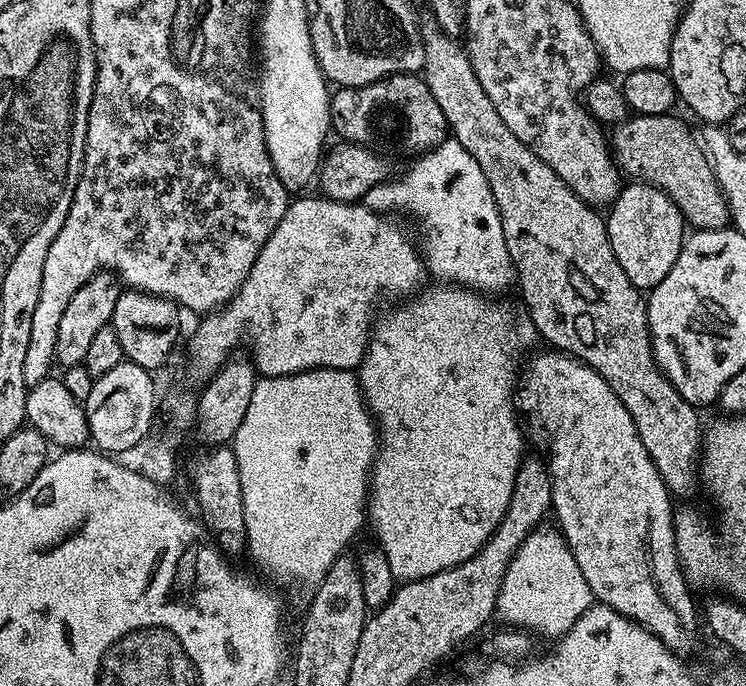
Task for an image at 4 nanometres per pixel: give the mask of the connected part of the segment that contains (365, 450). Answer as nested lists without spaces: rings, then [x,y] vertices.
[[[315,368],[309,372],[299,372],[298,374],[290,374],[289,376],[265,376],[257,379],[256,385],[254,386],[254,394],[250,394],[250,407],[246,409],[246,418],[242,418],[242,426],[238,426],[238,430],[232,435],[230,447],[234,458],[238,462],[238,479],[242,481],[242,510],[246,514],[246,538],[248,539],[246,545],[247,555],[252,555],[253,562],[256,563],[266,575],[273,576],[274,579],[281,580],[284,584],[297,581],[302,587],[308,588],[308,590],[315,589],[316,585],[323,582],[324,575],[330,570],[330,566],[333,562],[336,561],[339,556],[345,555],[347,548],[344,547],[355,538],[356,531],[358,531],[363,524],[365,527],[366,524],[366,501],[370,487],[372,464],[376,460],[378,451],[378,429],[375,420],[372,419],[372,413],[368,411],[368,405],[364,402],[364,396],[360,392],[360,381],[357,373],[346,368]]]

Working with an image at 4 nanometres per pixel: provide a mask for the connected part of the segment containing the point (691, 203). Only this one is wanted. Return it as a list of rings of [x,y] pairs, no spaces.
[[[676,114],[629,115],[628,119],[611,129],[610,147],[625,177],[632,176],[628,178],[666,193],[693,229],[705,232],[729,227],[728,203],[714,178],[714,170],[694,132]]]

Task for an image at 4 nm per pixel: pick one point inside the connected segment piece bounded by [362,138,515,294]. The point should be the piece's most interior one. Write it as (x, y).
(464, 244)

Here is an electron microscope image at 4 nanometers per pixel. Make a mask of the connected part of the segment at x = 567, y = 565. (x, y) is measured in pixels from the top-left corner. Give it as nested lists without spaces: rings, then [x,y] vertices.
[[[540,526],[529,533],[509,562],[497,594],[495,615],[509,629],[559,638],[593,603],[590,586],[582,578],[582,570],[578,570],[578,562],[574,562],[564,535],[555,527]]]

